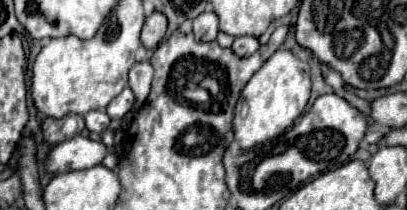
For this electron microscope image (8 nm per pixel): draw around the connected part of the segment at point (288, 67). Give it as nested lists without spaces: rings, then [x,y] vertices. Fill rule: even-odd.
[[[279,49],[275,51],[265,65],[249,79],[241,97],[235,105],[233,117],[233,131],[235,141],[243,151],[253,149],[265,141],[279,137],[293,121],[303,113],[311,95],[311,79],[309,79],[309,65],[299,61],[291,51]]]

